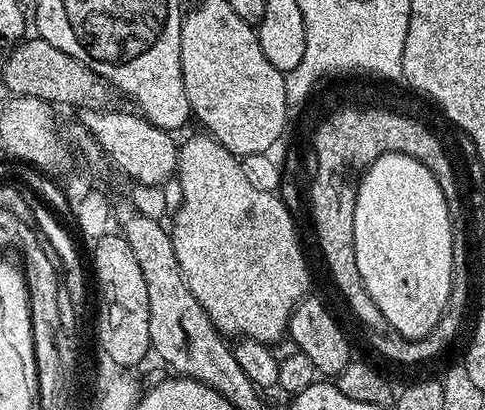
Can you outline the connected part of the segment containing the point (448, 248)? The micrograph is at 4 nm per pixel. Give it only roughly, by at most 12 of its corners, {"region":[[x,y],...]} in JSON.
{"region":[[431,169],[357,184],[359,277],[402,339],[449,304],[452,215]]}

